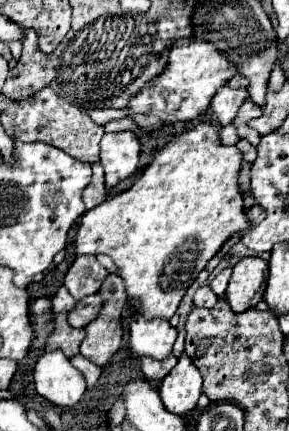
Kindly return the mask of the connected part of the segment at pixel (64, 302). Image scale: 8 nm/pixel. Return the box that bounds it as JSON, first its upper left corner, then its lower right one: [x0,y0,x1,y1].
[52,285,76,313]

